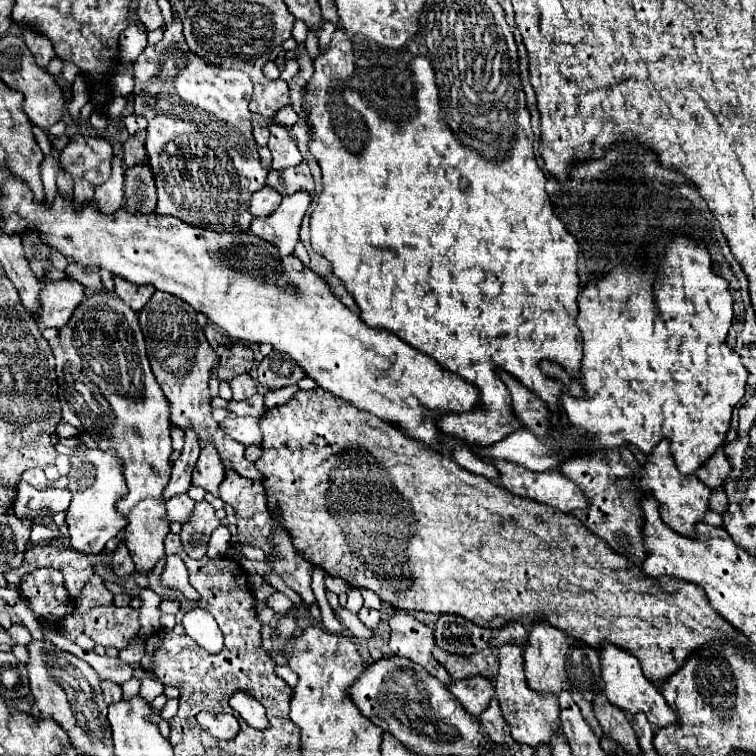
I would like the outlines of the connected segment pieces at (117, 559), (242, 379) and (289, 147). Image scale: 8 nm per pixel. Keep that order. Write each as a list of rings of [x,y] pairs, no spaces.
[[[122,542],[122,544],[118,546],[118,550],[112,554],[112,564],[110,564],[110,568],[112,568],[112,572],[116,574],[116,578],[120,578],[120,580],[128,578],[128,576],[134,572],[134,564],[132,564],[130,552],[128,552],[128,548],[126,548],[124,542]]]
[[[240,374],[236,376],[232,382],[230,382],[230,388],[234,392],[234,400],[246,400],[246,398],[252,398],[258,388],[256,388],[256,382],[250,378],[250,374]]]
[[[270,124],[270,142],[268,148],[272,152],[272,169],[284,170],[284,168],[296,167],[302,162],[302,154],[292,140],[290,132],[284,126]]]

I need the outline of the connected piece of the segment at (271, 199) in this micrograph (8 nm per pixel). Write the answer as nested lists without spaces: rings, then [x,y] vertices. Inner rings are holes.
[[[266,186],[260,192],[256,192],[256,196],[252,196],[250,212],[252,212],[252,216],[260,216],[260,218],[270,216],[280,206],[280,200],[282,200],[282,196],[276,190],[272,190],[270,186]]]

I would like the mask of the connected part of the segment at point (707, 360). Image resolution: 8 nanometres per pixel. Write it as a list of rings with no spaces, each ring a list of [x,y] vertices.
[[[670,238],[662,254],[658,254],[656,246],[650,245],[646,248],[645,256],[648,256],[647,267],[642,263],[637,268],[614,268],[600,282],[592,282],[582,290],[578,312],[578,328],[584,340],[580,382],[588,398],[576,400],[562,396],[570,438],[576,444],[568,446],[566,450],[556,450],[552,442],[540,442],[534,434],[522,428],[490,448],[470,450],[464,444],[454,444],[452,460],[458,466],[488,480],[496,480],[496,466],[484,462],[482,456],[508,460],[540,472],[556,468],[566,456],[594,454],[602,448],[612,450],[622,444],[634,444],[640,452],[650,454],[652,448],[666,438],[670,440],[678,470],[690,476],[716,454],[716,448],[726,442],[732,410],[744,396],[748,380],[748,370],[740,360],[740,354],[730,350],[726,344],[726,334],[734,316],[732,294],[728,292],[726,280],[710,270],[708,250],[702,244],[696,244],[692,238]]]

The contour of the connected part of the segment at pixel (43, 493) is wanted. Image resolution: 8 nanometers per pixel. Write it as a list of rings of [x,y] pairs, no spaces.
[[[18,482],[18,496],[12,512],[22,520],[46,520],[58,512],[66,512],[70,500],[72,492],[68,488],[36,490],[26,482]]]

